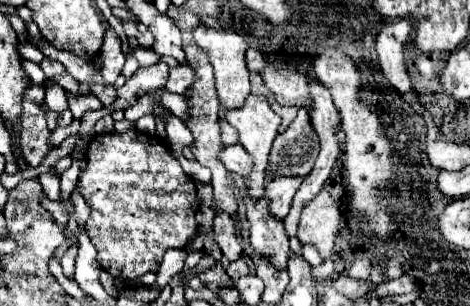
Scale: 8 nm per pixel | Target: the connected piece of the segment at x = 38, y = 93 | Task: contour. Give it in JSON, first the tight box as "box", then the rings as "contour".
{"box":[21,85,51,167],"contour":[[[31,85],[23,97],[23,113],[21,113],[21,153],[25,153],[25,161],[31,167],[37,167],[43,157],[51,151],[49,135],[45,123],[45,111],[41,103],[45,99],[45,89],[41,85]]]}

